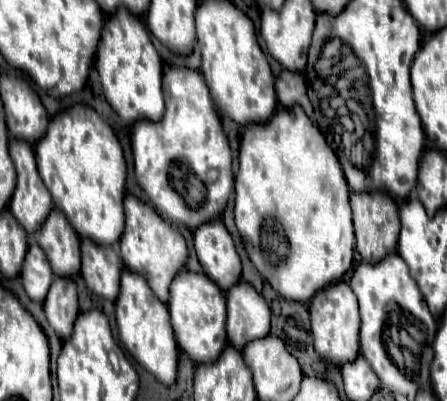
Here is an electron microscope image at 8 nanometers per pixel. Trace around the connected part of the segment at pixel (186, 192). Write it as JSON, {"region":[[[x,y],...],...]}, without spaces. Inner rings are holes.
{"region":[[[167,69],[163,73],[163,93],[167,107],[163,119],[159,123],[135,123],[133,127],[135,175],[137,183],[163,217],[195,231],[199,225],[221,217],[233,191],[233,157],[221,127],[221,119],[211,103],[211,97],[207,95],[207,85],[203,83],[203,75],[199,75],[199,71]]]}

